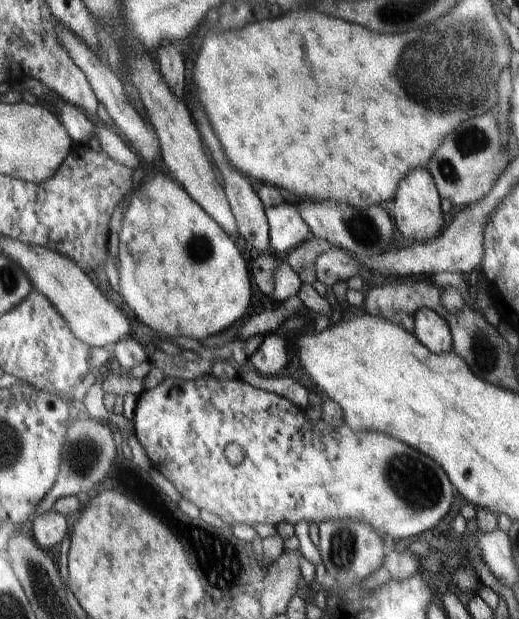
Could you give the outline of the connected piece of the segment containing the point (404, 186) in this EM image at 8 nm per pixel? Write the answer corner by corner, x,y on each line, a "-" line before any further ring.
413,169
409,176
399,182
395,198
387,206
397,232
405,238
413,238
415,243
425,243
436,239
443,230
442,198
435,180
427,169

